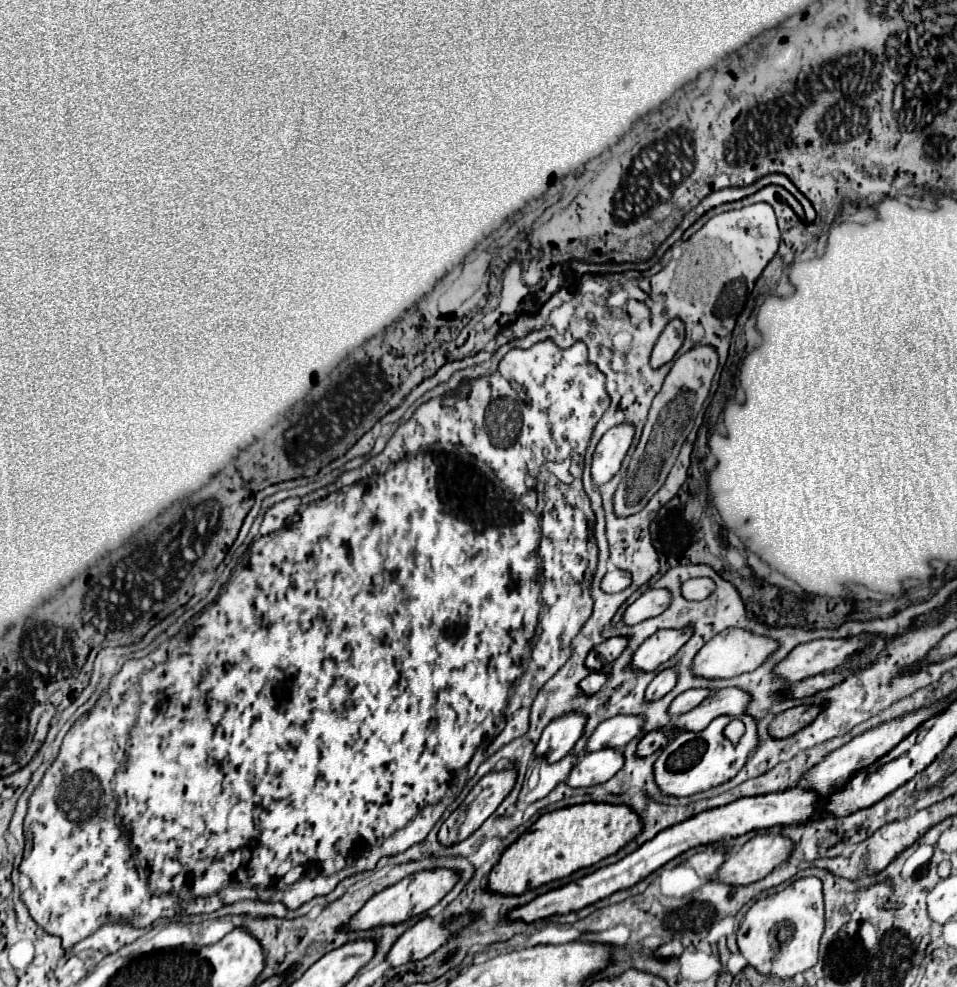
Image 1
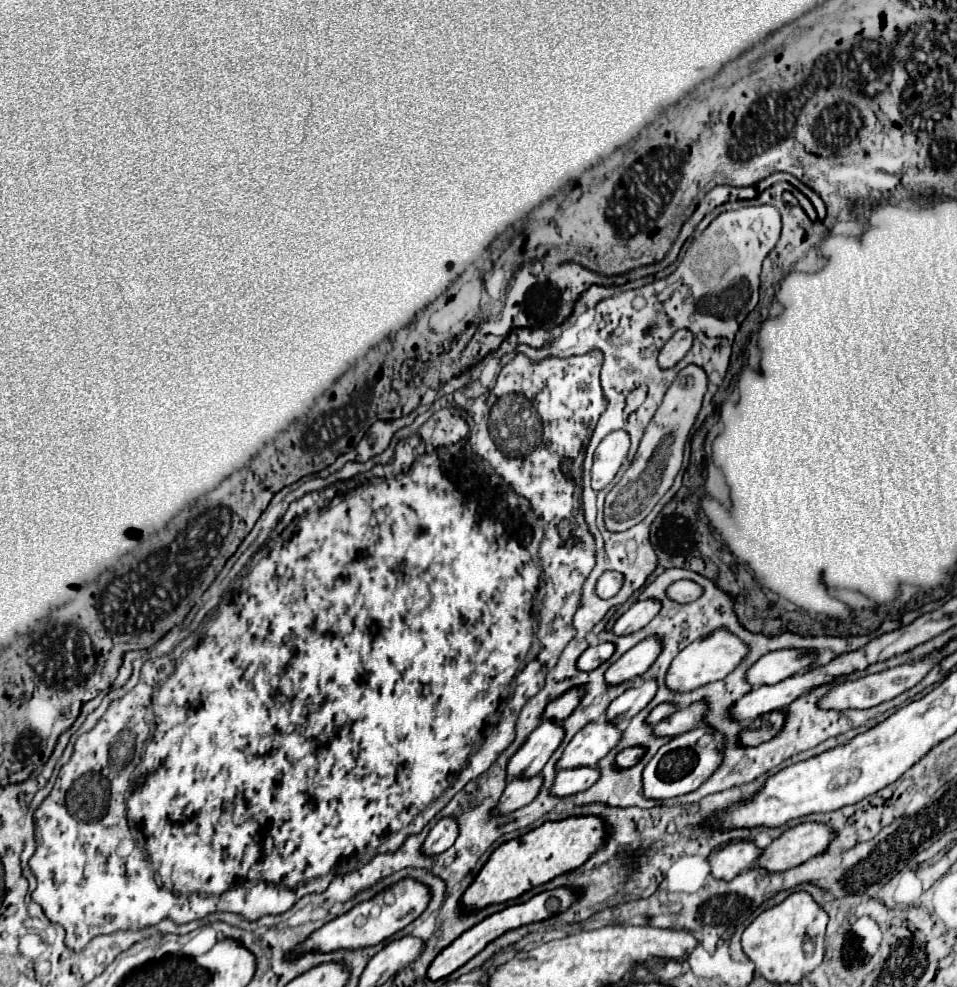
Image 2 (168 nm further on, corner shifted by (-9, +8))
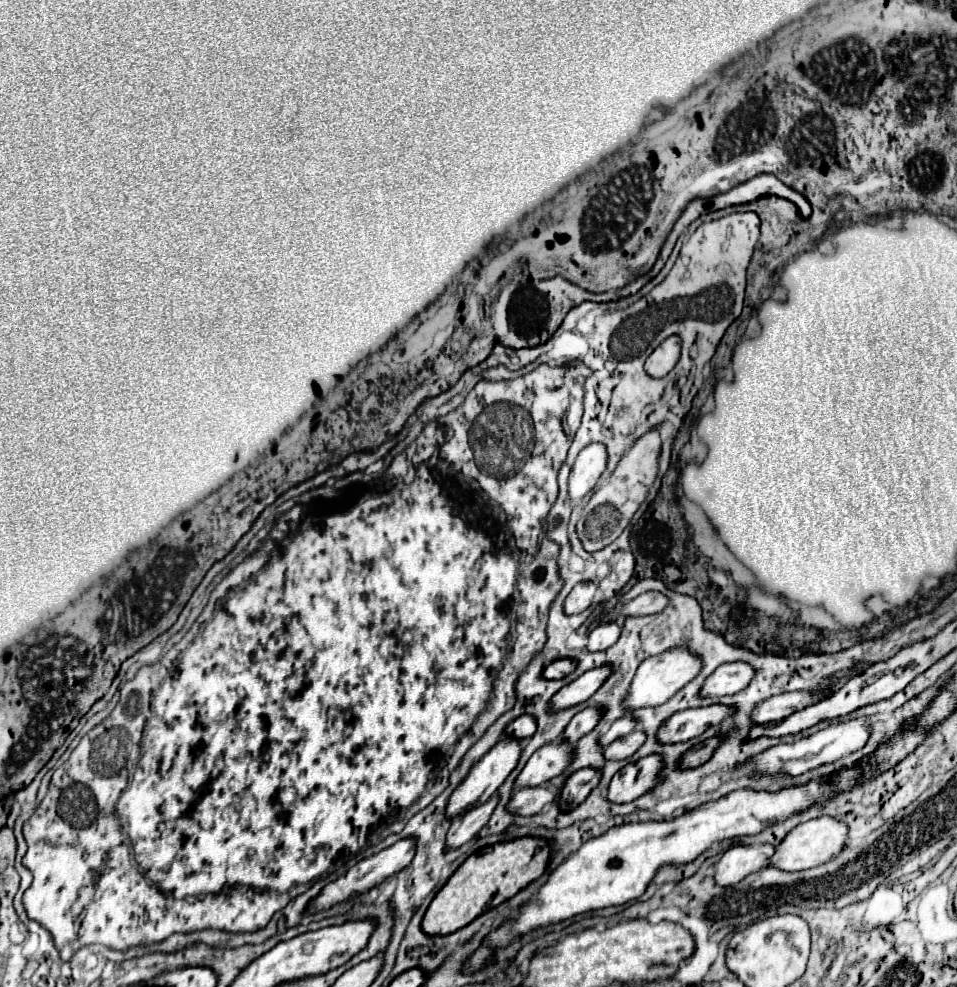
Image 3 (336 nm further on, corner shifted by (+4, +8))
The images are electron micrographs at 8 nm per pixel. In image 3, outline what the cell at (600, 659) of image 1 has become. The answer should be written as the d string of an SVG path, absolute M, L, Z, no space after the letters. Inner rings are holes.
M554 660L550 666L544 668L542 678L546 680L560 680L564 676L568 676L574 670L574 662L572 660Z

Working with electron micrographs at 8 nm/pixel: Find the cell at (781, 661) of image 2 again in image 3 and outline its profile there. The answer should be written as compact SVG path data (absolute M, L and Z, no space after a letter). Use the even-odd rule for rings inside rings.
M732 662L718 666L702 684L700 696L730 696L746 688L746 684L752 680L754 670L748 664Z

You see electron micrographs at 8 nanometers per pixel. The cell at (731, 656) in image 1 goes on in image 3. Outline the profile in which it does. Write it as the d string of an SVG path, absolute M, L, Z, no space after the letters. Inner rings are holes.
M674 648L674 652L662 652L658 656L646 658L634 674L622 706L628 710L660 706L666 700L670 700L670 696L674 696L674 692L684 688L700 672L700 668L702 668L702 662L698 660L698 656L690 656L690 652L682 652L682 648Z

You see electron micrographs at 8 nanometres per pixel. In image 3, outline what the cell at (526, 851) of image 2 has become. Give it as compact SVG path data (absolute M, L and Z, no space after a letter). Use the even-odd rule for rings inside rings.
M530 836L516 838L512 842L500 842L492 848L486 848L482 854L472 854L430 902L422 918L422 932L428 936L446 936L468 926L482 912L496 908L516 892L526 888L530 882L540 878L546 870L548 858L550 852L546 848L546 840Z

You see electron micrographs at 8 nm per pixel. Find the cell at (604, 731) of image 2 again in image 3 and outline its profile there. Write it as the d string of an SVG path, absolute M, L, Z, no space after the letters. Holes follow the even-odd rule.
M558 740L536 750L514 780L514 790L542 786L550 778L562 774L562 770L570 764L570 748L572 744Z

